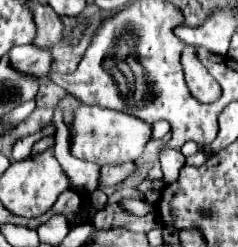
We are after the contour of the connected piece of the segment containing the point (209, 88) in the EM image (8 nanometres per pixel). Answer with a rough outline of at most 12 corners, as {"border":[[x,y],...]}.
{"border":[[184,50],[186,84],[204,104],[220,98],[218,82],[196,58]]}

